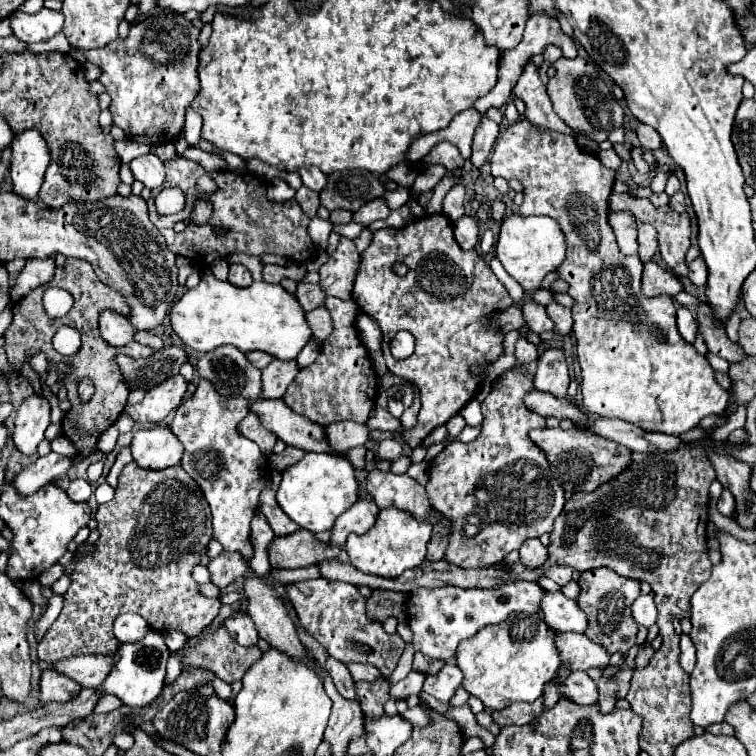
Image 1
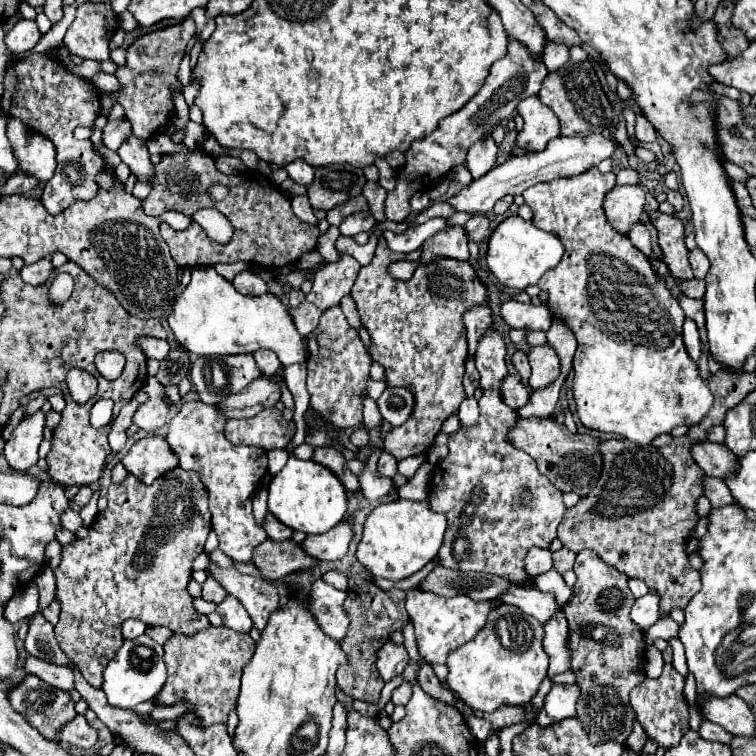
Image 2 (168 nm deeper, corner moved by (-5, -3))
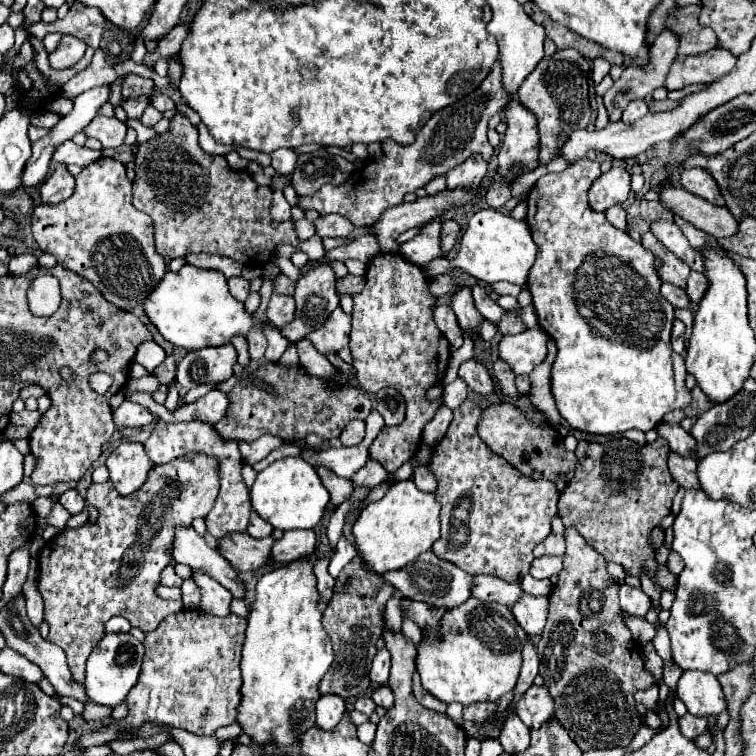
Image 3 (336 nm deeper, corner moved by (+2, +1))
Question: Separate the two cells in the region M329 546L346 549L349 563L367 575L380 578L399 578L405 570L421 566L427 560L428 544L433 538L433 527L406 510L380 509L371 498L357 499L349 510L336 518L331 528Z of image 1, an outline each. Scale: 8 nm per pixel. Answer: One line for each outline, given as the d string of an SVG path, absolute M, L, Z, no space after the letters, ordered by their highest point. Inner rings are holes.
M371 498L357 499L357 502L354 502L349 510L344 511L340 517L336 518L331 528L330 541L327 544L344 548L350 534L362 535L370 530L380 510L380 507Z
M381 509L374 525L365 534L350 534L344 549L347 551L349 563L355 569L367 575L380 578L399 578L405 570L421 566L427 560L428 544L433 538L433 527L428 521L421 521L406 510Z

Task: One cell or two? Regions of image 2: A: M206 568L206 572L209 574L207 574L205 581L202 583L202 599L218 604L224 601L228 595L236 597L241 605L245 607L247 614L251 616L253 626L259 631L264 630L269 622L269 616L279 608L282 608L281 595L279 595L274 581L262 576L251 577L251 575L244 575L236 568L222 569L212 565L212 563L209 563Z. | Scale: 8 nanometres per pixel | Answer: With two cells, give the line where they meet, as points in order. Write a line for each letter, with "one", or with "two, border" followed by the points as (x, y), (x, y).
A: two, border (209, 573), (218, 580), (219, 584), (229, 594)

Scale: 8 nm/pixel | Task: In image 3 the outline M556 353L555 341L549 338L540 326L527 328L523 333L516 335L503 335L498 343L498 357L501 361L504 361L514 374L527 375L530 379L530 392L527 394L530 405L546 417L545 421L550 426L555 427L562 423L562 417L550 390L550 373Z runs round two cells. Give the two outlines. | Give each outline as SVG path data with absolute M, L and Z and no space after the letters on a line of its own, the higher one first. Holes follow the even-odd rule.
M541 327L527 328L516 335L503 335L498 343L498 357L516 375L529 375L547 354L549 335Z
M548 338L547 354L545 354L544 361L534 367L533 371L529 373L530 392L527 394L530 399L530 405L546 417L545 421L550 426L558 426L562 423L562 417L558 411L555 401L553 400L550 390L550 373L552 362L556 358L557 347L555 341Z

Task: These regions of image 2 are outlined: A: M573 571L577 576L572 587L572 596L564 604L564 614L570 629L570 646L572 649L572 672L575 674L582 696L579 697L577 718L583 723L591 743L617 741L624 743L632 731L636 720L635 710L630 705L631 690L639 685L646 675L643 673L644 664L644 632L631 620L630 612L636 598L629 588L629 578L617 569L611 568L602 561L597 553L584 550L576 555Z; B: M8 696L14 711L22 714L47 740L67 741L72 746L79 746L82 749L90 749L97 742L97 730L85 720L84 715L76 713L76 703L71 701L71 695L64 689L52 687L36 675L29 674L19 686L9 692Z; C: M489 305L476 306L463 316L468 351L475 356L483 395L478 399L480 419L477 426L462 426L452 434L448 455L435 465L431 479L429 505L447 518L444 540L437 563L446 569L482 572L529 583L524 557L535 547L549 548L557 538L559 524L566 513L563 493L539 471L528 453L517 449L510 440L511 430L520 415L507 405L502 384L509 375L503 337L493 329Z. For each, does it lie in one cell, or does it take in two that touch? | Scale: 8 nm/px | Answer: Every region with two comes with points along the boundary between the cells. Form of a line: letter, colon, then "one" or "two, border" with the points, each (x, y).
A: one
B: two, border (77, 715), (65, 722), (56, 731), (55, 738), (57, 740)
C: two, border (492, 329), (479, 340), (474, 355)

